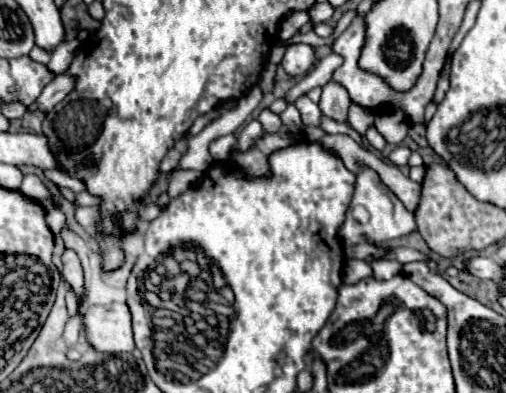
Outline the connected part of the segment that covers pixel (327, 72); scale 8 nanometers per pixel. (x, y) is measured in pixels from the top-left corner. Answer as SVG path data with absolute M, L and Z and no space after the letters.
M331 51L328 56L321 59L315 65L309 74L286 93L284 99L286 99L288 103L294 103L298 97L308 93L311 89L315 87L323 87L329 82L334 69L337 69L342 63L343 58Z

